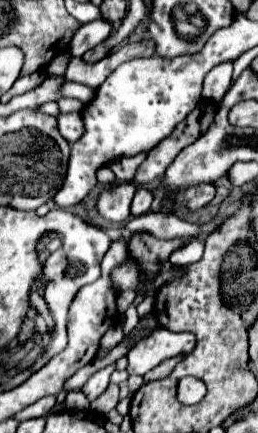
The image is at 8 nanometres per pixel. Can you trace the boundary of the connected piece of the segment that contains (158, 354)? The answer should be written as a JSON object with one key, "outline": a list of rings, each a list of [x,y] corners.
{"outline":[[[157,328],[129,350],[127,372],[143,376],[165,358],[173,358],[177,354],[191,354],[193,346],[195,336],[191,332],[171,332],[167,328]]]}

